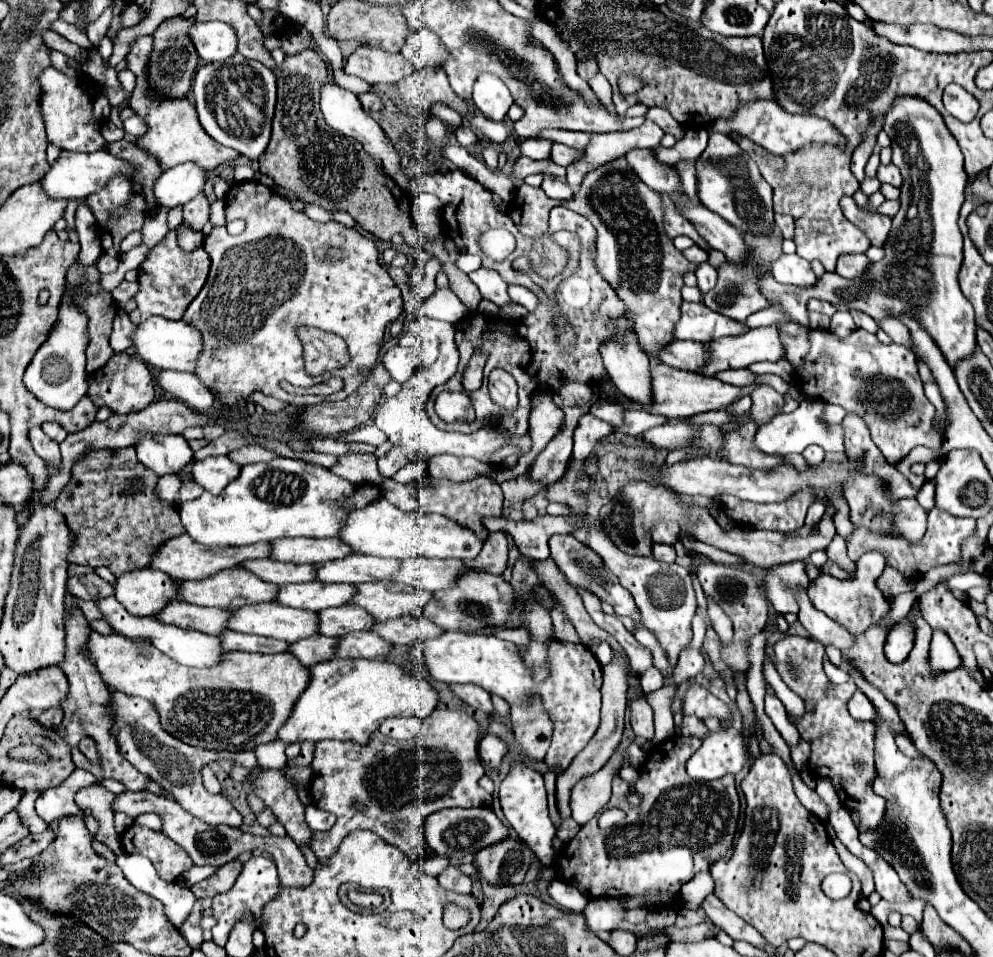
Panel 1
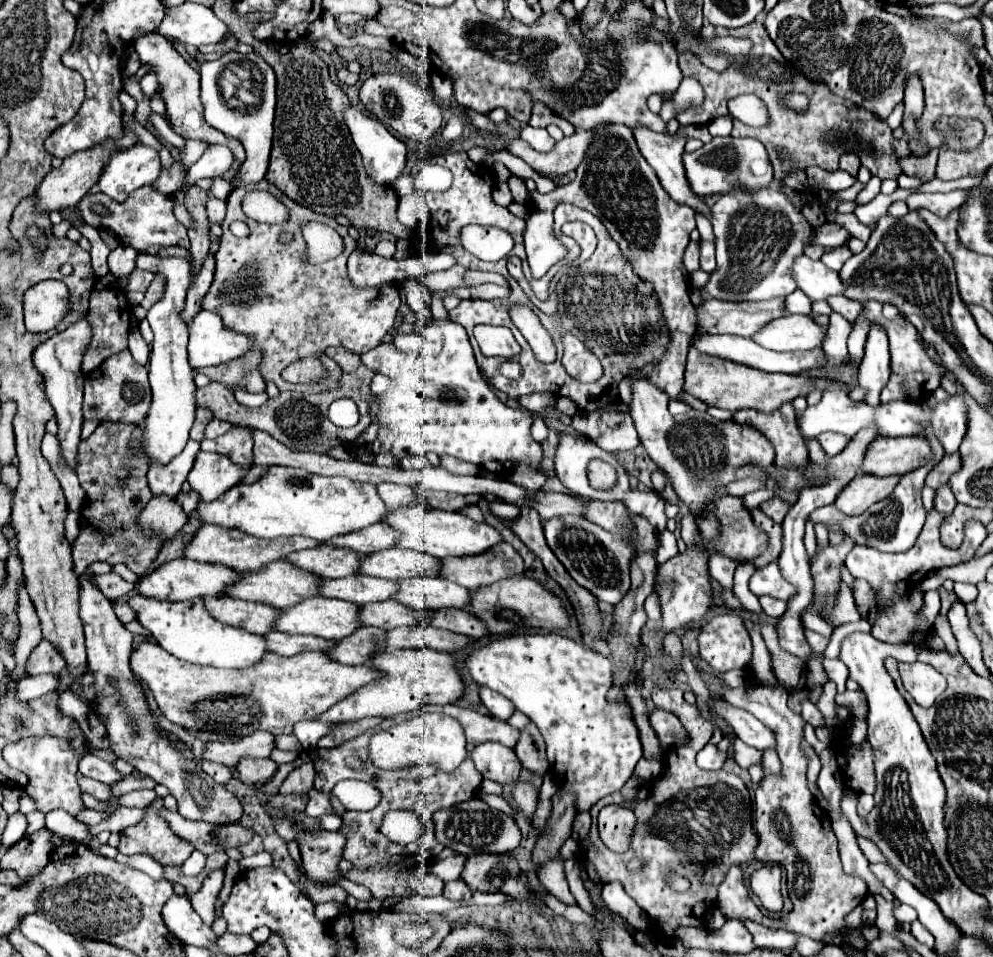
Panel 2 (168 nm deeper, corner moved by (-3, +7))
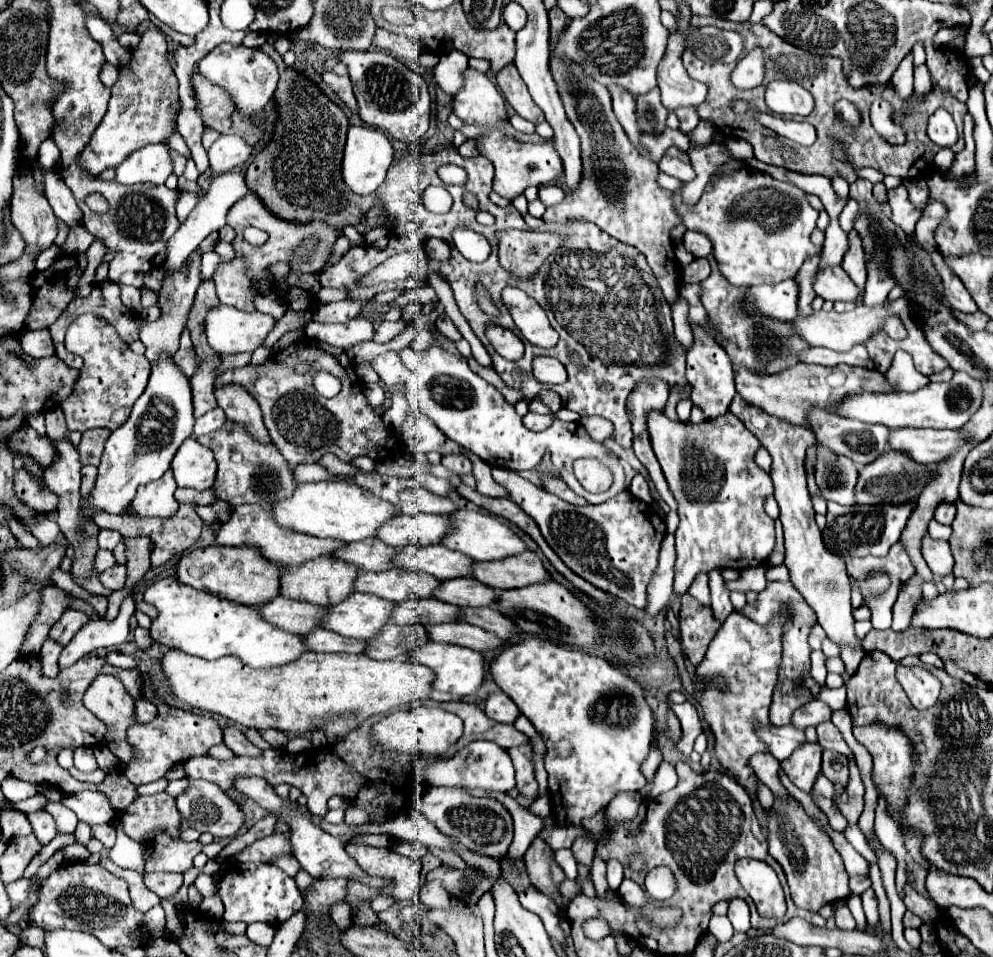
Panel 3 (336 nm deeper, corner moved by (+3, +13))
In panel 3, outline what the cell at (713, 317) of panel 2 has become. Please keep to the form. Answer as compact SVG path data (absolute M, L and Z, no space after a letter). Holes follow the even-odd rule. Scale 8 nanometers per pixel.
M785 279L775 285L757 285L751 287L751 297L743 303L743 311L791 321L797 317L797 297L799 287L795 279Z

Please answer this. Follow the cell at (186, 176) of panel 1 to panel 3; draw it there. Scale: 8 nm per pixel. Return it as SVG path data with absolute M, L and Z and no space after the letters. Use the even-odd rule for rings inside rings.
M221 135L209 149L209 163L215 173L227 173L249 161L253 147L237 135Z

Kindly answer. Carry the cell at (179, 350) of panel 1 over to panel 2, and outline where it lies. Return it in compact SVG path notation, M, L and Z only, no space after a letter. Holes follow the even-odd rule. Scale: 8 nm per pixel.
M199 311L193 321L187 323L187 331L187 359L193 369L237 359L251 347L251 339L247 335L229 331L223 327L219 315L211 311Z

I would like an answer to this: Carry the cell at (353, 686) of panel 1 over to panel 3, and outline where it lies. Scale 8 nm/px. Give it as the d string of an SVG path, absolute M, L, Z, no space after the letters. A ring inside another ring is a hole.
M425 643L423 647L419 647L417 651L413 651L411 655L417 663L427 665L435 671L435 681L433 681L433 689L439 691L447 691L453 693L457 697L465 697L465 695L473 695L481 683L483 683L483 673L485 673L485 659L479 651L473 649L465 649L459 645L445 645L445 643Z

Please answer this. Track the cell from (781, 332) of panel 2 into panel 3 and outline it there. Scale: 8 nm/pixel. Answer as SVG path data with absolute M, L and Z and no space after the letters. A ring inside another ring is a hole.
M887 299L883 305L867 307L863 303L857 303L857 307L849 313L837 313L837 311L813 311L809 317L803 317L801 313L793 321L793 327L797 335L801 335L811 347L827 347L833 351L849 351L857 343L865 343L877 333L887 333L891 339L905 339L907 331L901 323L901 317L891 309L891 301Z

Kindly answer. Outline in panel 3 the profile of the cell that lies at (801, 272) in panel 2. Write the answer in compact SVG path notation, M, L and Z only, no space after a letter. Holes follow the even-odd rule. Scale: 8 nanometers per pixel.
M841 267L817 271L813 289L819 297L827 301L845 301L845 303L857 303L861 293L861 289L851 281L851 277Z

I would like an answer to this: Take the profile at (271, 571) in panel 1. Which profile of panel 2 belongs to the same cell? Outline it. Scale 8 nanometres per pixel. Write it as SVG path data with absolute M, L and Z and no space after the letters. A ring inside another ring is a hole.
M315 547L295 551L287 555L285 561L317 577L347 577L357 573L359 567L359 555L355 551L337 547Z

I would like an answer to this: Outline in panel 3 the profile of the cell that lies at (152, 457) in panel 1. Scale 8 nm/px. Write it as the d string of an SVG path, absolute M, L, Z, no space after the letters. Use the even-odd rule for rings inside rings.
M169 469L159 481L141 485L141 487L137 489L137 495L135 495L133 503L127 507L127 513L133 515L133 517L161 517L161 519L173 517L173 515L177 513L177 507L179 507L179 503L177 503L175 497L173 497L175 489L177 489L177 485L175 485L175 479L173 479L173 471Z

